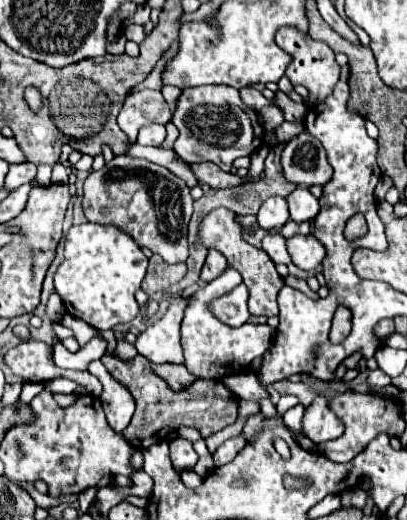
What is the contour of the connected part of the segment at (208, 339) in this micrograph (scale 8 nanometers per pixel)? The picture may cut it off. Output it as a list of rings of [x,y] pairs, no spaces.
[[[228,267],[222,277],[214,279],[206,287],[198,289],[194,295],[190,295],[188,305],[184,309],[184,319],[182,319],[182,349],[184,349],[184,365],[194,373],[196,379],[220,379],[230,373],[244,371],[252,359],[262,357],[266,349],[272,345],[274,329],[268,325],[252,325],[244,323],[240,327],[226,327],[214,313],[210,313],[210,301],[214,297],[222,297],[222,293],[230,293],[230,289],[238,287],[242,283],[242,277],[238,271]]]

